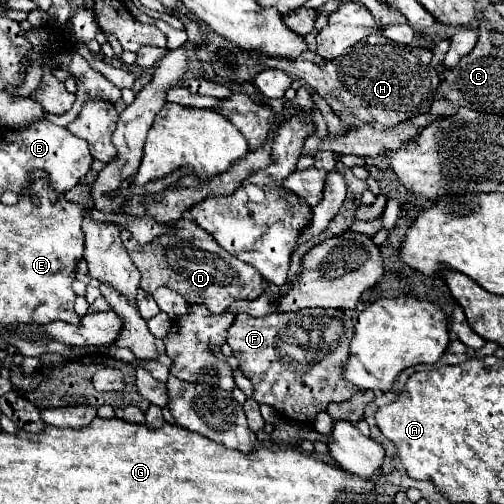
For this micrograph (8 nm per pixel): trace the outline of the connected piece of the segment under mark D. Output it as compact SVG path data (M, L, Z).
M179 219L171 225L171 233L155 237L151 245L139 245L127 229L121 231L123 247L129 249L129 255L137 269L141 271L141 287L147 293L155 293L157 287L165 285L185 297L187 303L207 305L211 313L225 313L231 303L237 299L257 299L263 293L261 275L251 265L239 261L231 253L215 245L213 237L195 225L191 219Z

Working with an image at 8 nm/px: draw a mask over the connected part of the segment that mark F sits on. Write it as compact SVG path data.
M301 309L265 317L239 313L227 331L227 343L239 361L239 369L253 383L253 399L303 423L313 423L315 415L325 411L329 403L347 401L359 391L341 377L351 337L353 319L349 321L345 311L327 309Z

